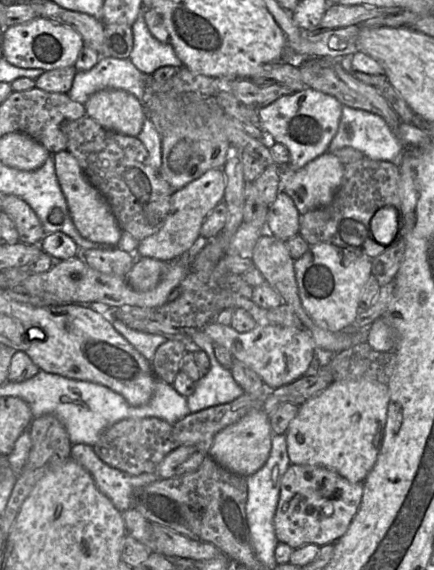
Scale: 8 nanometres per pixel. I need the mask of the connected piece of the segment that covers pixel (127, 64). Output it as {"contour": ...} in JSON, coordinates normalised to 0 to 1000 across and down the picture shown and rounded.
{"contour":[[[233,98],[224,112],[203,125],[180,125],[168,139],[166,153],[152,163],[168,177],[196,182],[205,170],[224,160],[240,156],[281,156],[316,170],[332,184],[332,165],[348,140],[348,132],[325,126],[300,102],[265,102]]]}

